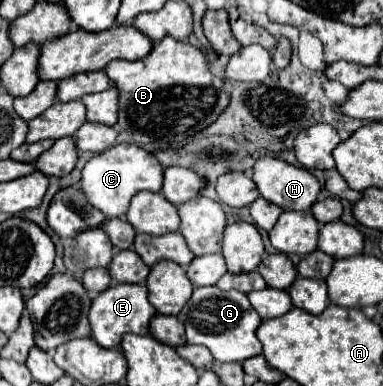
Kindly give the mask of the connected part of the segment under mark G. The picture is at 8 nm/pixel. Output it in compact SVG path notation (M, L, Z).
M198 287L178 319L186 327L186 339L192 345L204 345L220 363L244 361L262 353L262 343L256 339L256 329L262 323L252 309L248 297L240 291L220 291L218 287Z

